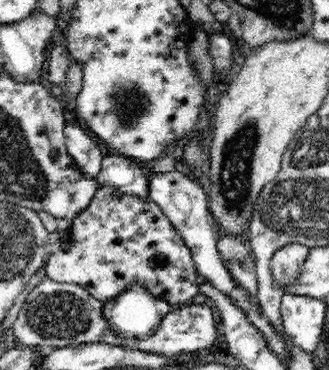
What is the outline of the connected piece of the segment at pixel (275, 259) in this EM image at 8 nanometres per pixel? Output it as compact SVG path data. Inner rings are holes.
M300 243L284 244L271 257L271 273L273 281L283 287L292 282L303 263L307 261L311 248Z

